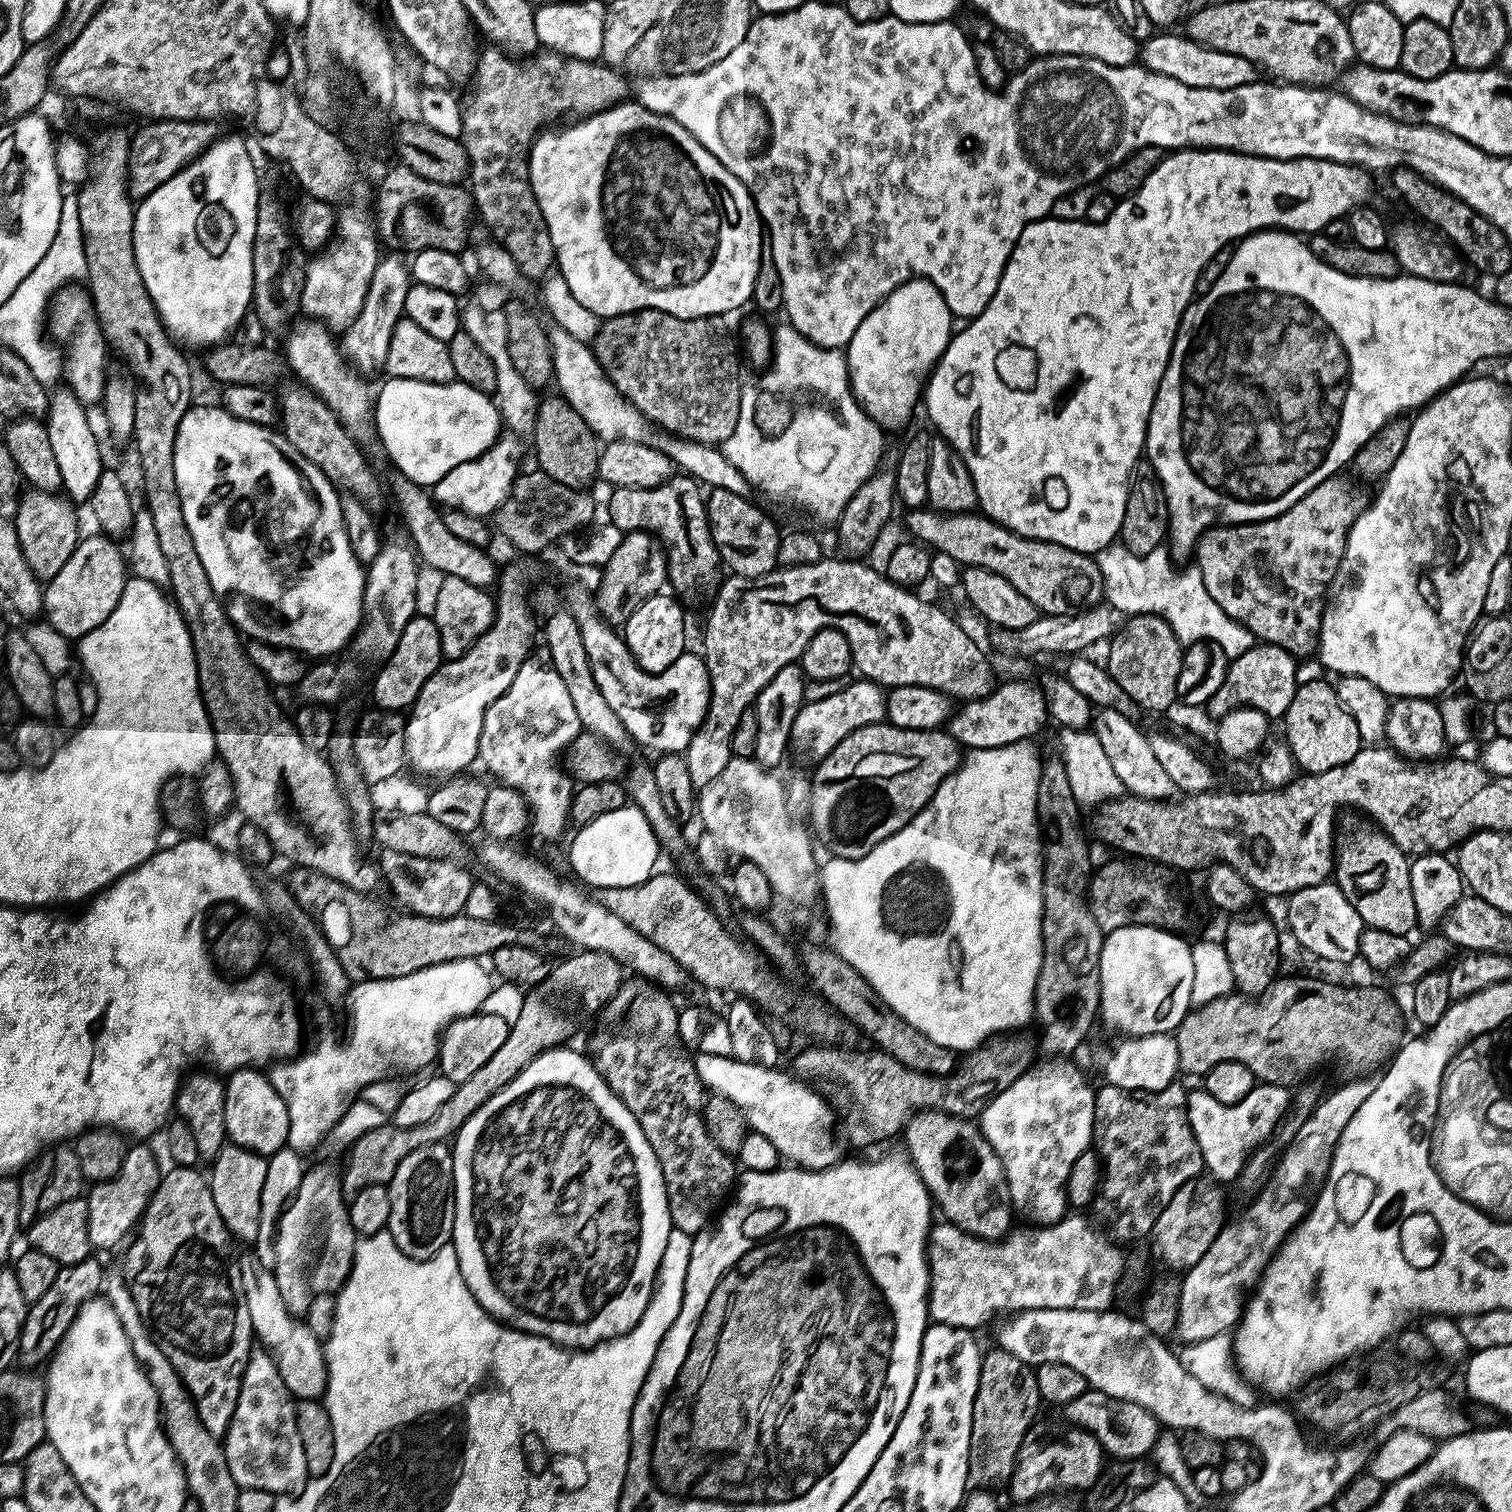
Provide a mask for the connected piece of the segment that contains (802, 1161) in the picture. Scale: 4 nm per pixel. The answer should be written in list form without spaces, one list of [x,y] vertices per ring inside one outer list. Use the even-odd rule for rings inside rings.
[[[697,1053],[693,1057],[693,1068],[703,1082],[705,1089],[713,1095],[726,1098],[732,1102],[741,1113],[751,1131],[756,1131],[768,1138],[774,1148],[783,1159],[793,1162],[799,1167],[816,1171],[826,1169],[832,1164],[839,1163],[840,1154],[834,1147],[830,1136],[830,1114],[825,1104],[816,1096],[815,1092],[805,1081],[798,1079],[795,1075],[788,1075],[780,1068],[764,1068],[756,1063],[746,1063],[736,1060],[731,1056]]]

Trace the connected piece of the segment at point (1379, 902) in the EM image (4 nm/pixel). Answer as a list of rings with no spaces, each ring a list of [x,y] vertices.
[[[1379,830],[1352,832],[1348,840],[1339,841],[1334,852],[1334,883],[1358,912],[1364,928],[1386,930],[1390,934],[1408,936],[1414,927],[1411,911],[1404,912],[1409,903],[1408,866],[1404,851]]]

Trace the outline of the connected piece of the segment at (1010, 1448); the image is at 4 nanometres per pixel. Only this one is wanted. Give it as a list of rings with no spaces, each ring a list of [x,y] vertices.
[[[999,1346],[981,1357],[968,1455],[968,1478],[973,1487],[988,1490],[1011,1479],[1022,1438],[1035,1425],[1041,1406],[1035,1373],[1020,1359]]]

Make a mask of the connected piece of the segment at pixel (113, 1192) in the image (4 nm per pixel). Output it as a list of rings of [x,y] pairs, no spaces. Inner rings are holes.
[[[140,1142],[137,1148],[129,1147],[124,1153],[124,1161],[118,1170],[116,1176],[109,1180],[103,1180],[100,1184],[92,1184],[90,1191],[87,1193],[89,1204],[89,1242],[93,1249],[112,1248],[115,1244],[123,1245],[125,1243],[124,1235],[128,1231],[131,1233],[133,1229],[139,1225],[148,1203],[152,1201],[152,1195],[156,1193],[156,1187],[160,1185],[162,1168],[156,1165],[156,1156],[147,1148],[147,1143]]]

